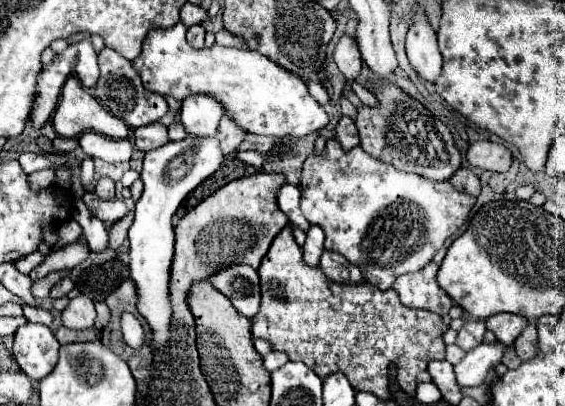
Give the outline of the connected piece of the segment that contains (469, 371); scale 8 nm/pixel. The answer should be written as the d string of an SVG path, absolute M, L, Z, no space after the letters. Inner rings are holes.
M493 343L493 345L479 345L471 349L457 365L455 365L455 375L457 383L463 387L479 387L485 383L487 373L501 363L503 357L503 345Z

